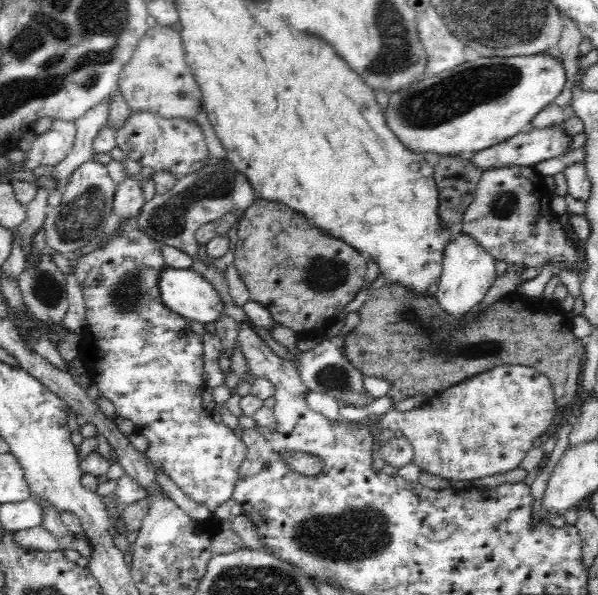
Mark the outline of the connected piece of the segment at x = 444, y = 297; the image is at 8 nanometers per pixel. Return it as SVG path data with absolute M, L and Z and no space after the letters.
M462 231L449 240L443 248L441 274L435 286L437 301L441 309L451 317L459 319L478 306L497 276L495 271L496 258L493 258L475 239Z

